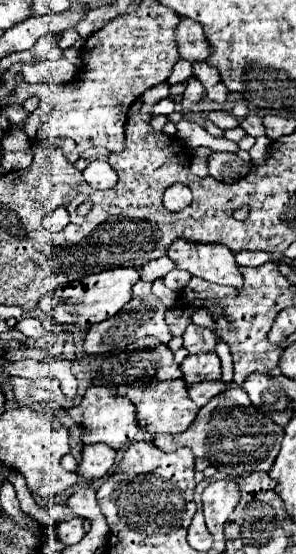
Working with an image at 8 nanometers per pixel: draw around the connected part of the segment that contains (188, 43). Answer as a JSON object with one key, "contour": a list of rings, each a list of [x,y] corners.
{"contour":[[[181,17],[179,27],[175,29],[175,41],[179,43],[179,55],[187,61],[205,61],[209,55],[209,45],[201,23]]]}

